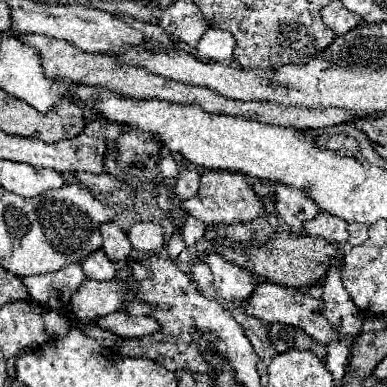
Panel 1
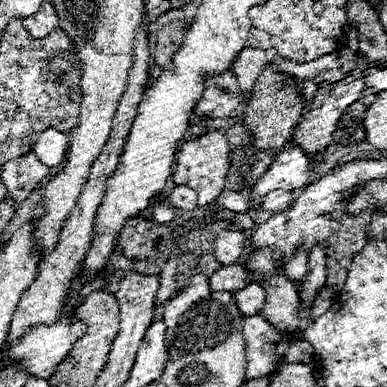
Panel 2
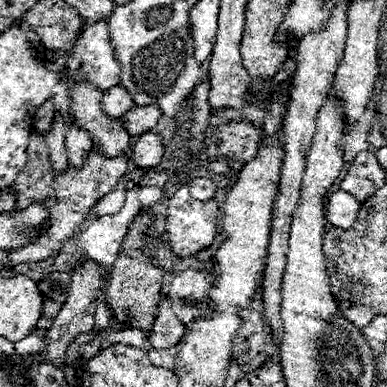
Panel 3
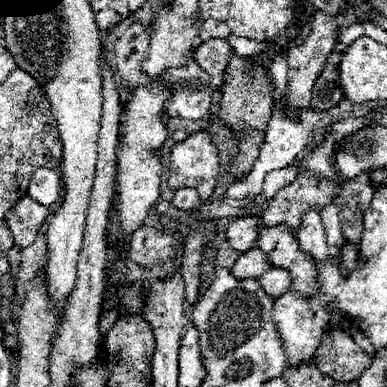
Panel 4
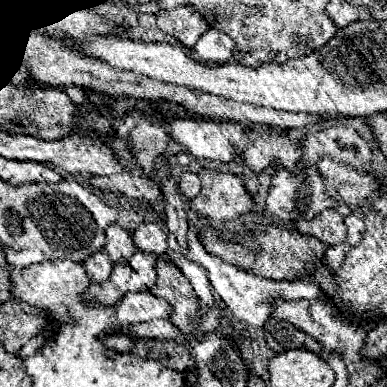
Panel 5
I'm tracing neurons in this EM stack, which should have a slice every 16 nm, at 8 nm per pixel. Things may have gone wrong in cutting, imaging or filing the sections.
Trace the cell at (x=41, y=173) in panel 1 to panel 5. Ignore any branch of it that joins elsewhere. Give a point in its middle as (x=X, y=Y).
(x=15, y=173)

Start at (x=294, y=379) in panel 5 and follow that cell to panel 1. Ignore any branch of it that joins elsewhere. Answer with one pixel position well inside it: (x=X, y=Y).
(x=295, y=377)

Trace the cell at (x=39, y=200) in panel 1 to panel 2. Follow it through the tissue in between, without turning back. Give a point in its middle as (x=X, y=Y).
(x=206, y=358)

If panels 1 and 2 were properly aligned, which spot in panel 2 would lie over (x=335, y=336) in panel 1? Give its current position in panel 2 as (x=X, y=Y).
(x=357, y=77)

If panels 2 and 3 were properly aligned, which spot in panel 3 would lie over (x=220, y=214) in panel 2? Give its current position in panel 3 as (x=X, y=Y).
(x=163, y=179)

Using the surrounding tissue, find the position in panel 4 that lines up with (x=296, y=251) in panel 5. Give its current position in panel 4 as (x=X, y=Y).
(x=241, y=86)

